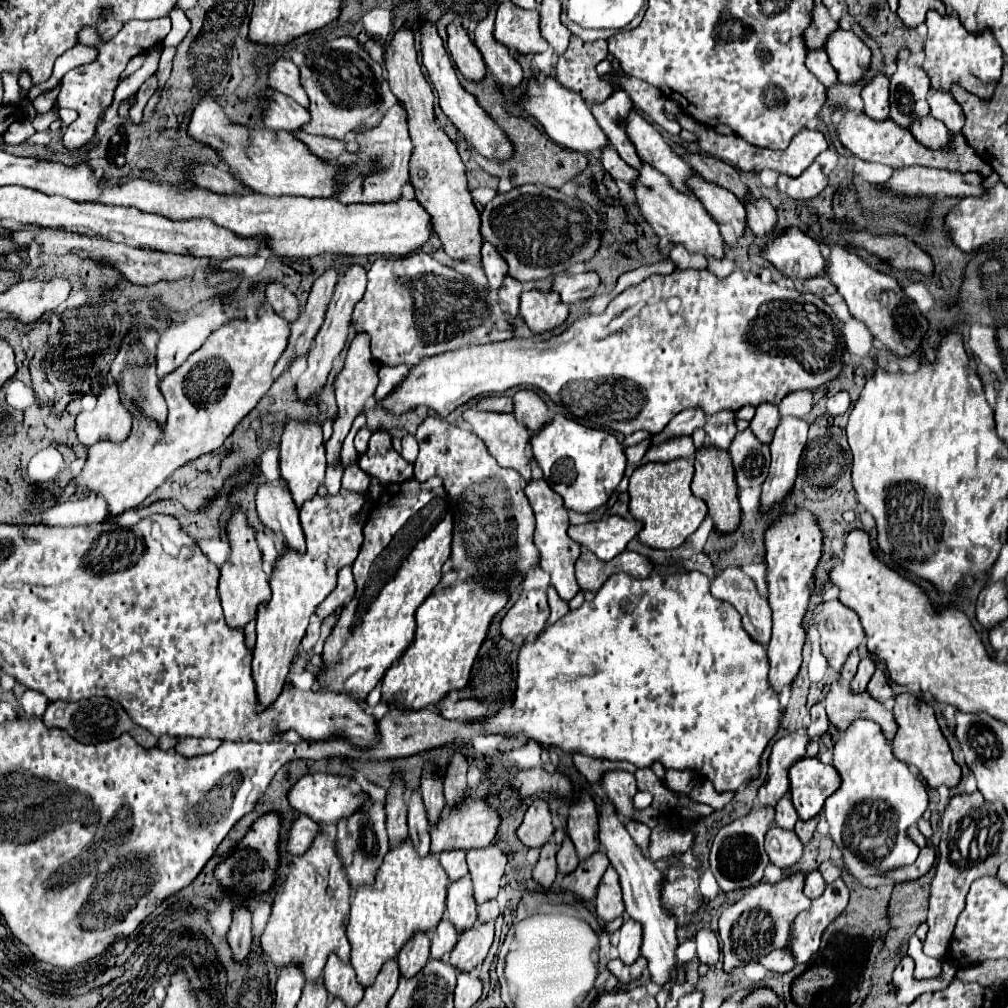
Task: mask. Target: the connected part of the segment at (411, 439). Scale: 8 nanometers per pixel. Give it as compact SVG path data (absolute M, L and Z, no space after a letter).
M405 434L401 442L402 442L401 456L403 456L403 458L405 458L407 462L413 464L415 462L415 458L417 458L417 452L419 452L415 436L413 436L413 434Z

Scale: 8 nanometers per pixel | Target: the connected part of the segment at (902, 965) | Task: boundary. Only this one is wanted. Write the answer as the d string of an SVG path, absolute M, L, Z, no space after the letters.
M903 954L901 960L899 960L899 964L893 970L893 976L891 976L891 986L893 986L895 998L897 998L899 1004L909 1004L919 994L947 988L949 982L957 974L957 966L953 966L953 964L943 964L943 976L939 980L935 980L935 978L919 980L919 978L915 978L913 970L915 970L913 958L909 954Z

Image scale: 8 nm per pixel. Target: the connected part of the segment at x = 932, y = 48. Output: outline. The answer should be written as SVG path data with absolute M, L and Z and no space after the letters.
M929 12L925 24L929 32L925 40L923 70L929 76L931 90L951 92L951 86L957 84L979 98L991 98L1005 64L1003 50L993 42L993 36L989 32L969 34L955 16L939 16L937 12Z

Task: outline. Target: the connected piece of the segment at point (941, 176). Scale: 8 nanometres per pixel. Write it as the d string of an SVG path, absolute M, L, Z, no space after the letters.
M909 166L895 170L889 188L903 194L927 194L927 196L957 196L957 198L977 198L987 194L983 186L985 176L979 172L947 172L937 168Z

